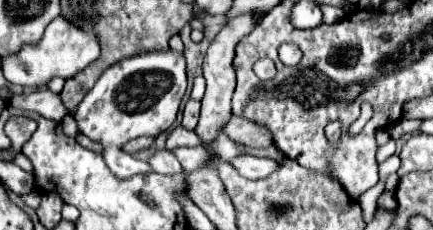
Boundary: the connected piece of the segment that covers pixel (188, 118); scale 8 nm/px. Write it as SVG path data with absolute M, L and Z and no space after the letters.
M188 99L186 107L184 107L184 113L182 113L182 125L186 129L194 129L196 121L198 121L198 115L200 115L200 101Z

